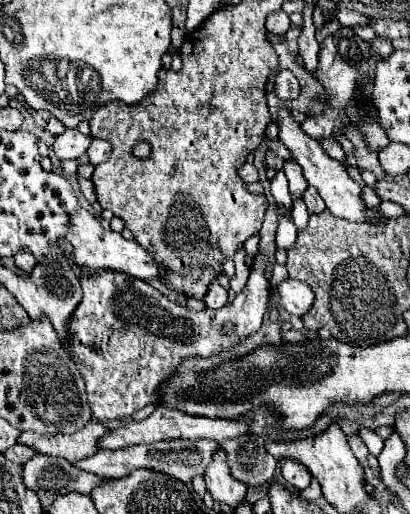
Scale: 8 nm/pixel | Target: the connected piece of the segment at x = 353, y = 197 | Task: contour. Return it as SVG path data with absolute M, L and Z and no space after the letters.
M280 107L280 109L278 109L276 125L278 125L278 129L280 129L278 139L288 147L288 151L290 151L292 157L294 157L294 161L300 163L306 181L308 181L312 187L318 189L320 197L324 199L324 203L326 203L326 207L328 207L328 211L330 211L332 215L336 215L336 217L340 217L340 219L372 221L372 223L378 223L380 219L384 219L384 217L378 215L378 213L366 213L366 211L364 211L366 205L364 205L362 199L360 199L360 191L362 191L362 189L358 187L358 183L348 177L348 173L346 173L346 169L344 169L342 163L334 161L334 159L322 149L322 145L320 145L316 139L310 139L310 135L306 135L306 133L302 131L302 127L294 121L290 109L286 109L286 107Z

